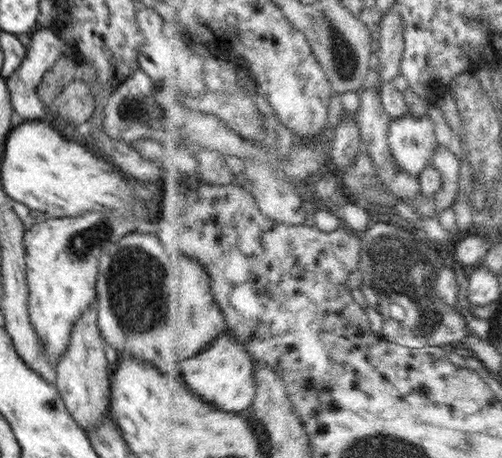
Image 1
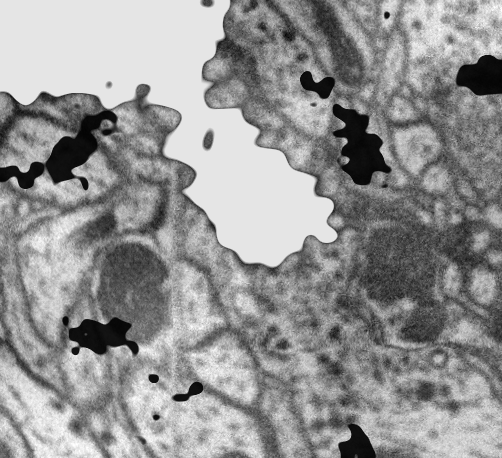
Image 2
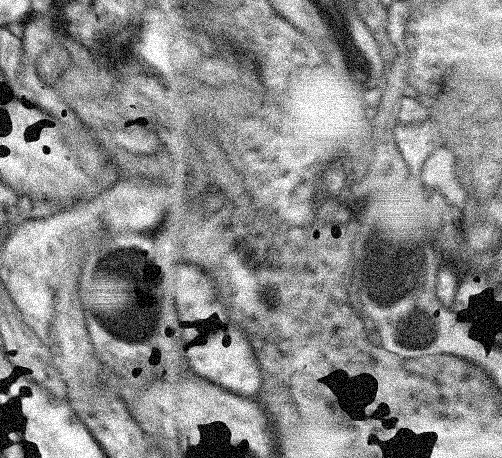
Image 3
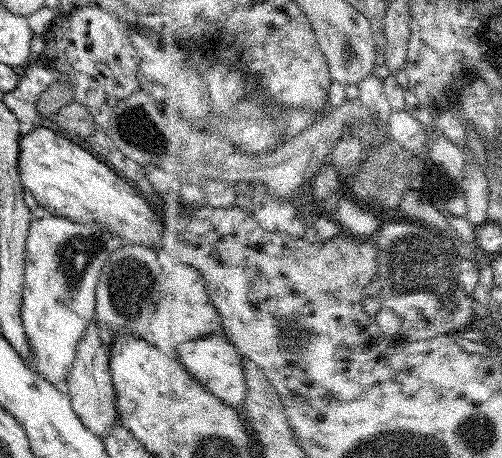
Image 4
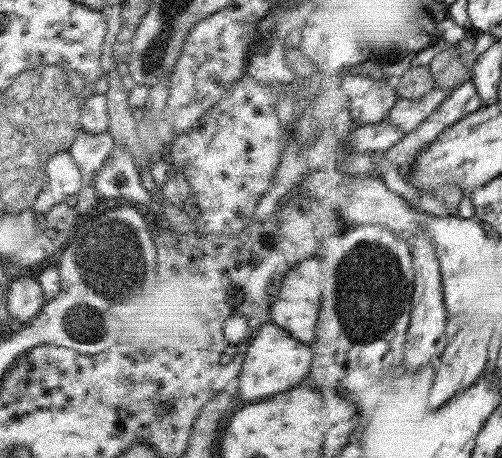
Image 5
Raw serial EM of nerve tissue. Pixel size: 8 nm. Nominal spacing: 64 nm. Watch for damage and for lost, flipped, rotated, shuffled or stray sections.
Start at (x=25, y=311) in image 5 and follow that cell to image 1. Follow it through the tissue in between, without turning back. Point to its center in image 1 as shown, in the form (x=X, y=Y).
(x=485, y=287)

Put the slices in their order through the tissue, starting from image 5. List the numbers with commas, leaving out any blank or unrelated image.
5, 3, 2, 1, 4

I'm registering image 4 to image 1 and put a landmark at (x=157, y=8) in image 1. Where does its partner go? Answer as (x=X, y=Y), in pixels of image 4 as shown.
(x=155, y=18)

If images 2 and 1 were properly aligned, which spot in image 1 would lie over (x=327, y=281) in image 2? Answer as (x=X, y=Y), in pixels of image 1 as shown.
(x=323, y=275)

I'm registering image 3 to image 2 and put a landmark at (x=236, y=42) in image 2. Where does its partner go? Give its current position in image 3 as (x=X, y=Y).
(x=238, y=50)

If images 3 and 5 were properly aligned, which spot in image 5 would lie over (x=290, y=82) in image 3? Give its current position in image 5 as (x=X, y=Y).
(x=220, y=75)

